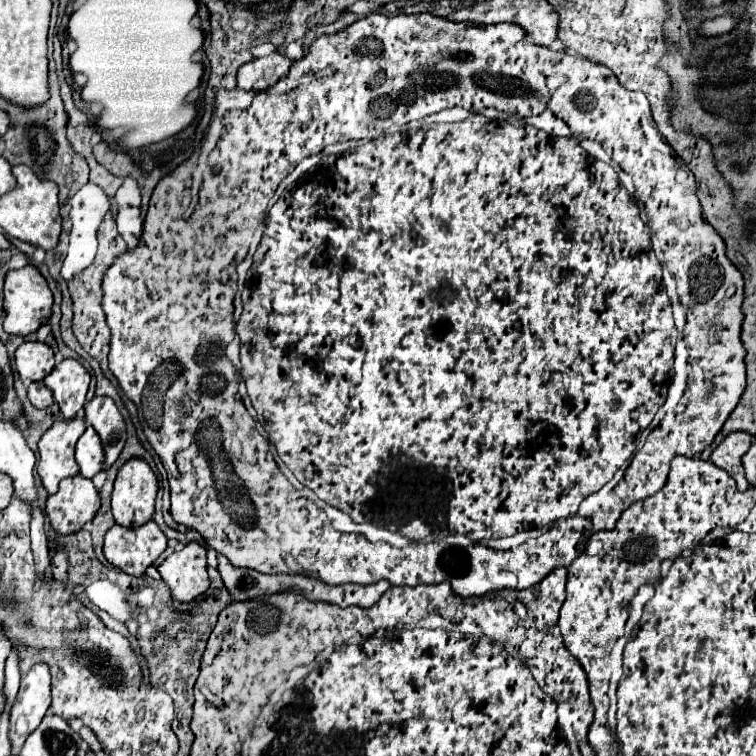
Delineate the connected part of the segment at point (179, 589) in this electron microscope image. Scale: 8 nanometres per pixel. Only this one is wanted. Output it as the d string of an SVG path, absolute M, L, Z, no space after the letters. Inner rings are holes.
M190 542L168 556L158 566L158 572L178 602L192 602L210 586L206 570L206 548L198 542Z

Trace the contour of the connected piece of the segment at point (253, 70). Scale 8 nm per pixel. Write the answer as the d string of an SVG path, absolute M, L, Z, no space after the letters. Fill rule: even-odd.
M272 52L262 58L254 58L252 62L240 66L238 70L238 88L240 90L264 90L282 78L290 68L290 58L280 52Z

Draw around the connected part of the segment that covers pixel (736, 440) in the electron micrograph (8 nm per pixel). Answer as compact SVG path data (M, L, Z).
M734 432L728 438L724 438L712 452L710 462L722 470L726 470L738 484L738 490L744 492L748 488L748 482L744 478L744 468L742 468L742 456L750 448L752 436L746 432Z

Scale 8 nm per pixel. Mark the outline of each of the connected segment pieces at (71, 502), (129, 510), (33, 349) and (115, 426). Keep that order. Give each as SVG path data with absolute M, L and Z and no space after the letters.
M84 476L64 478L60 490L48 496L46 514L56 534L74 534L94 518L100 508L100 496L92 480Z
M128 460L114 482L112 514L116 524L138 528L152 520L158 480L144 460Z
M44 342L20 344L16 350L16 368L26 384L42 380L54 368L54 352Z
M94 396L90 402L86 402L84 412L86 422L96 430L96 434L102 440L106 454L104 468L108 468L116 462L126 442L126 422L120 410L116 408L114 400L108 396Z

